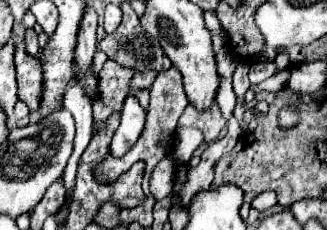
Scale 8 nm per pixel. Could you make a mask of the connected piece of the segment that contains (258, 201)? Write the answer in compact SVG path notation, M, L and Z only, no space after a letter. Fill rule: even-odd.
M258 195L258 197L252 201L252 207L258 209L258 211L266 211L266 209L270 209L274 203L276 203L276 195Z

